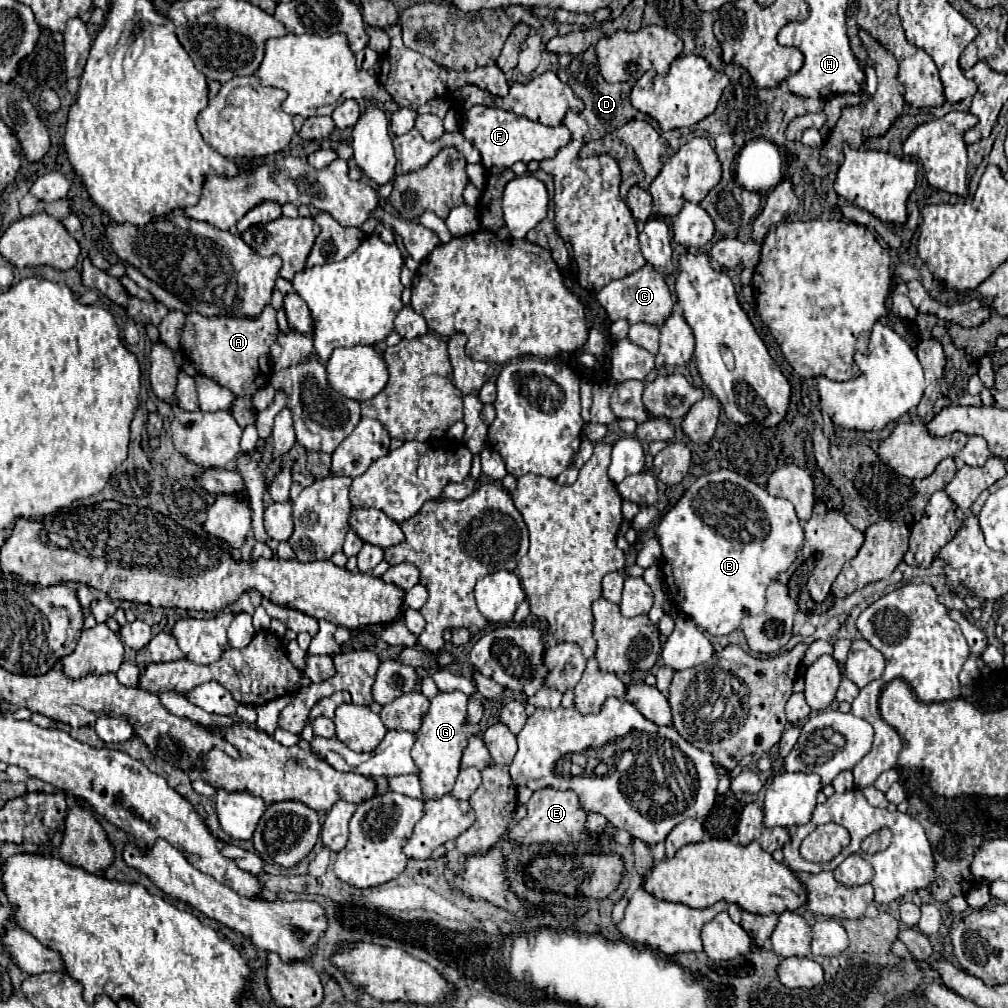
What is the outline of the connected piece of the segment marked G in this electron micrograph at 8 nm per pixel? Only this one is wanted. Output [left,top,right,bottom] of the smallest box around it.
[412,690,480,800]

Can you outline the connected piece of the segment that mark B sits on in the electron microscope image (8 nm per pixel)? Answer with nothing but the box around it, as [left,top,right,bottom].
[656,470,804,636]

